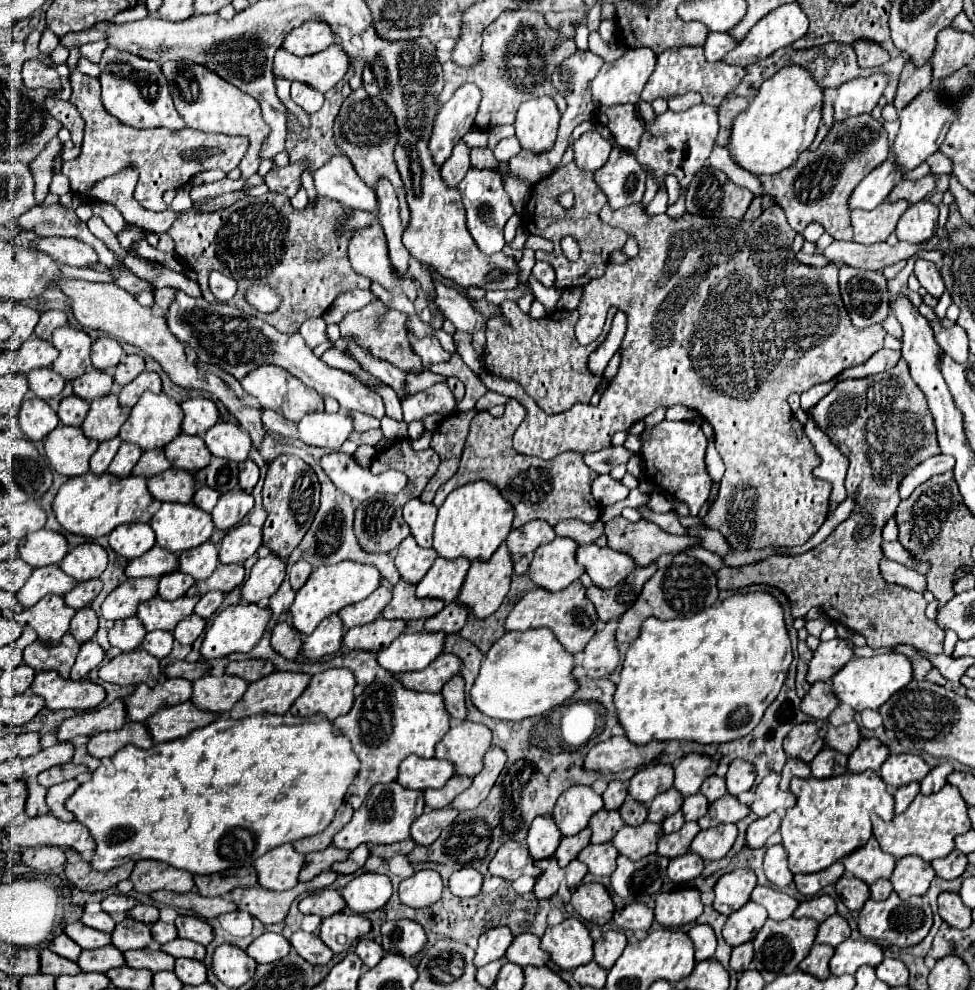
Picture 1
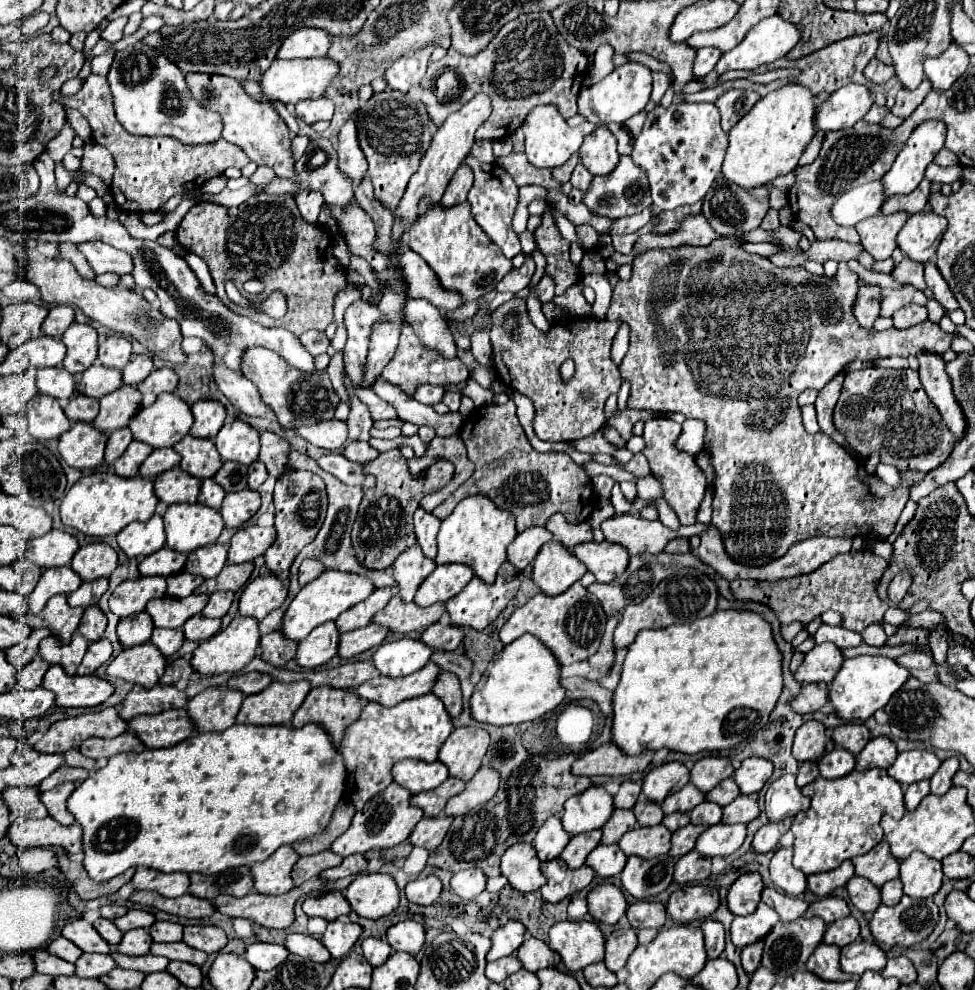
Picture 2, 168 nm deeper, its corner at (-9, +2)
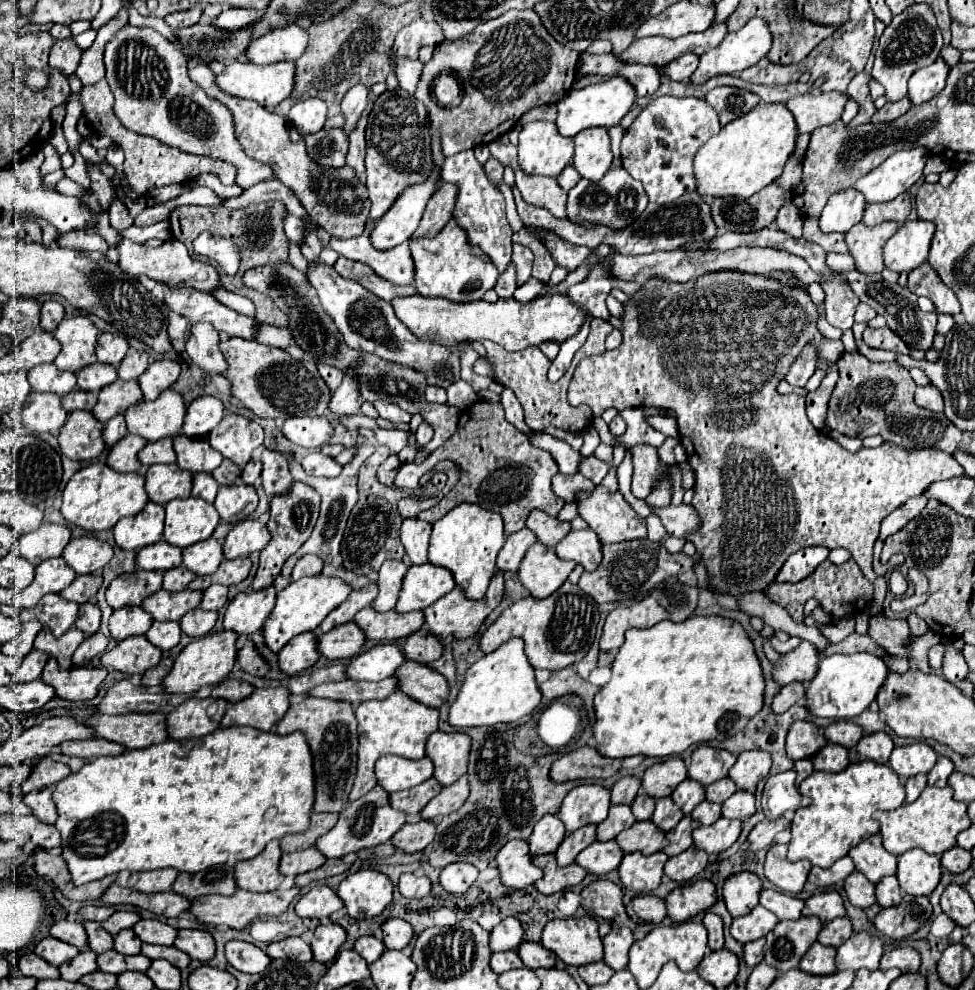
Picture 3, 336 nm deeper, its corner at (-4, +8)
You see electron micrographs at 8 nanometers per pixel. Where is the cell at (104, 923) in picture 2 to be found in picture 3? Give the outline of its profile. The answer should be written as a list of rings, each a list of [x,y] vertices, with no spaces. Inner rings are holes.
[[[83,923],[85,927],[85,933],[87,933],[87,947],[93,951],[93,953],[105,953],[109,949],[113,949],[113,937],[101,927],[101,923]]]

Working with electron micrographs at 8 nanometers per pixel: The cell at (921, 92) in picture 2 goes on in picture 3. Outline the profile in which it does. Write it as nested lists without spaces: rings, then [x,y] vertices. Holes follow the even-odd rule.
[[[903,97],[901,101],[895,101],[895,103],[885,103],[881,109],[875,111],[875,115],[871,117],[871,123],[889,123],[889,121],[895,121],[903,113],[907,113],[909,109],[911,109],[909,97]]]

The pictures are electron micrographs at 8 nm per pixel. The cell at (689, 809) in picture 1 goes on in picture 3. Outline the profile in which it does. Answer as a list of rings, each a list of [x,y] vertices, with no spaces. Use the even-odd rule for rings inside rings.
[[[703,801],[695,807],[695,811],[691,813],[691,819],[701,823],[701,825],[709,825],[715,823],[721,817],[721,805],[719,803],[711,803],[711,801]]]

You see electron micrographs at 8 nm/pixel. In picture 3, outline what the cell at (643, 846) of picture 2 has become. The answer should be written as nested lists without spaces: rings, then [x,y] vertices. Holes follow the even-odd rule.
[[[635,821],[629,829],[621,831],[615,841],[623,849],[623,853],[639,851],[643,855],[653,855],[667,845],[665,833],[651,821]]]

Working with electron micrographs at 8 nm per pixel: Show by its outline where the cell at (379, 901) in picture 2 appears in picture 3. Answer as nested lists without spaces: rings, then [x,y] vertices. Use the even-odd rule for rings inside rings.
[[[367,869],[347,875],[341,881],[337,895],[341,897],[349,917],[373,919],[391,903],[393,885],[387,875]]]

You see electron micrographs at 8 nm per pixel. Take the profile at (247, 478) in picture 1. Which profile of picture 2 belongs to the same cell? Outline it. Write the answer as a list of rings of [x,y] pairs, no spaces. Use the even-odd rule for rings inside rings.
[[[254,461],[250,467],[248,467],[248,487],[250,489],[258,489],[268,477],[268,471],[266,471],[266,465],[260,463],[260,461]]]

